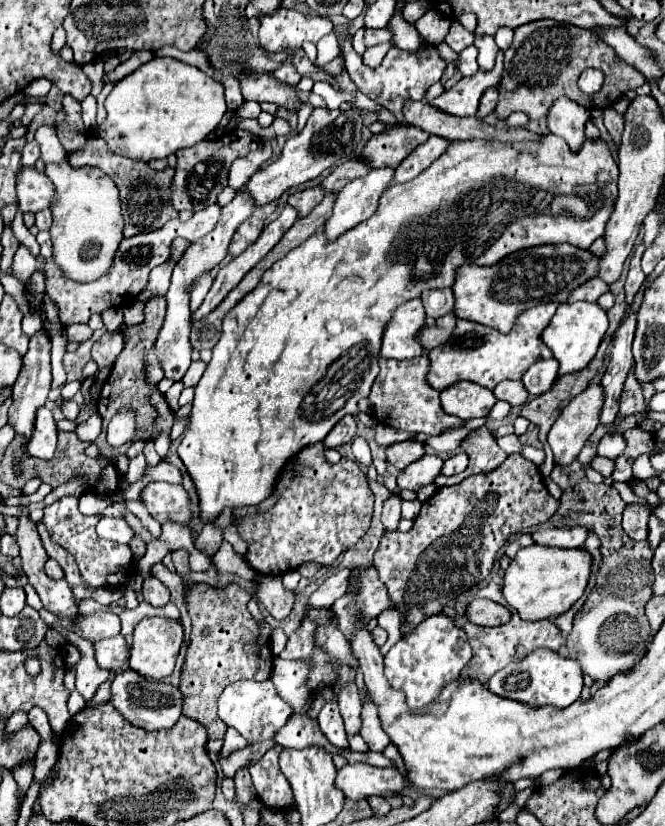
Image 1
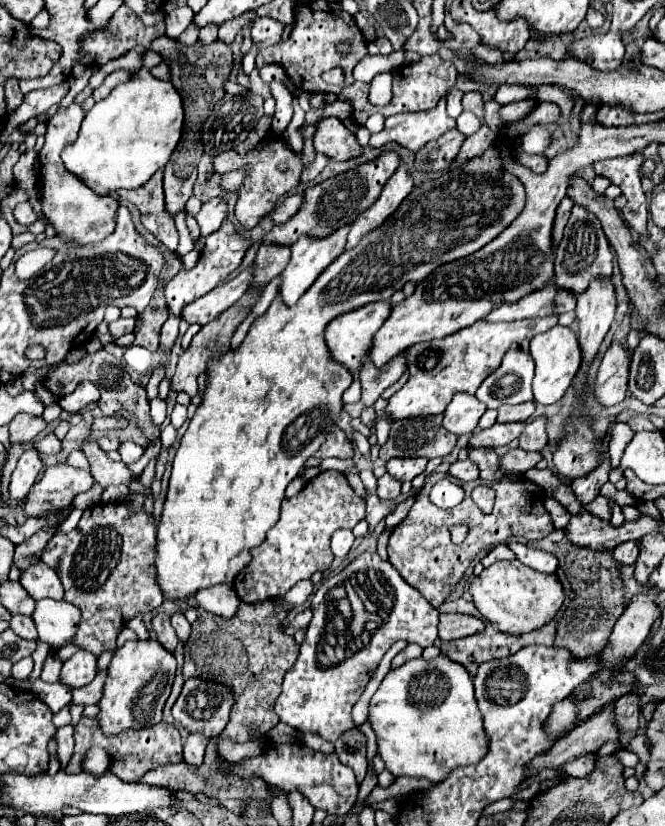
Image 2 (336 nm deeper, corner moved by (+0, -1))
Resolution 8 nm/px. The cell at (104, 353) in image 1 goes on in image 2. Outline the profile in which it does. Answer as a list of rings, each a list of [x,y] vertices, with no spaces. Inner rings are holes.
[[[120,317],[118,321],[114,321],[114,323],[110,323],[110,335],[116,339],[116,337],[120,337],[120,335],[126,335],[126,333],[132,333],[134,331],[134,319],[124,319],[124,317]]]

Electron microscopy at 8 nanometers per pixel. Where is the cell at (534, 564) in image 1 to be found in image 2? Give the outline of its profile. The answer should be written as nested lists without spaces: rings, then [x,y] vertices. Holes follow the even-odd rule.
[[[498,561],[486,567],[470,585],[472,601],[484,619],[498,623],[500,631],[522,635],[550,623],[564,603],[564,587],[556,573],[538,573],[528,565],[512,561]]]

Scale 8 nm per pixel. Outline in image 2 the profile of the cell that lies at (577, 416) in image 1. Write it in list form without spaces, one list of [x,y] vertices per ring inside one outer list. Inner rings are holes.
[[[612,343],[604,353],[596,381],[592,385],[594,397],[602,407],[614,407],[626,397],[630,359],[622,343]]]

